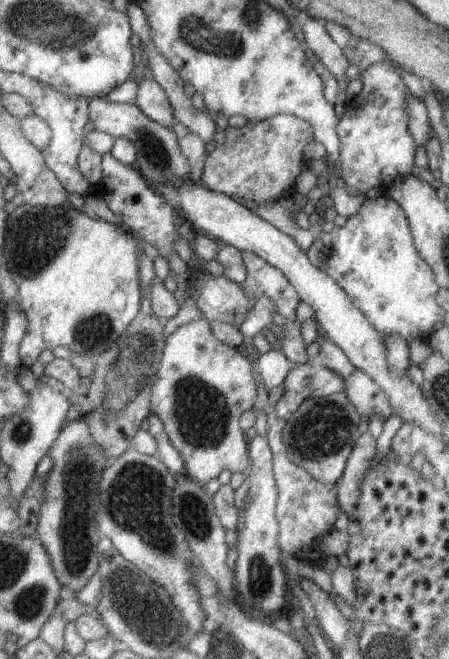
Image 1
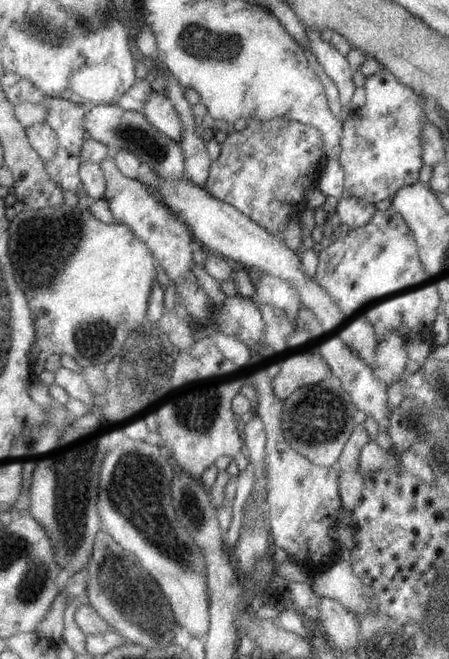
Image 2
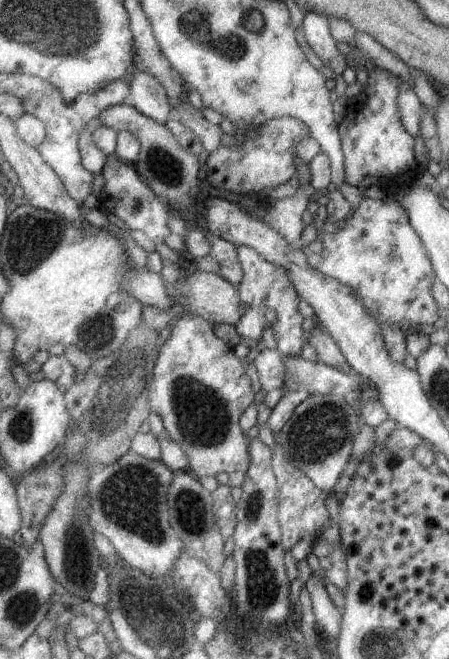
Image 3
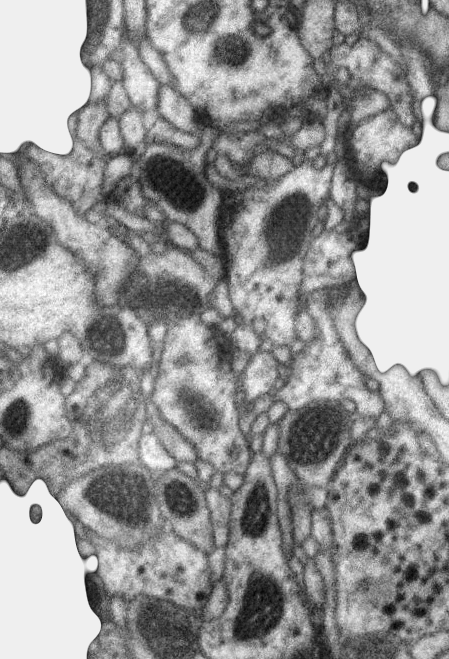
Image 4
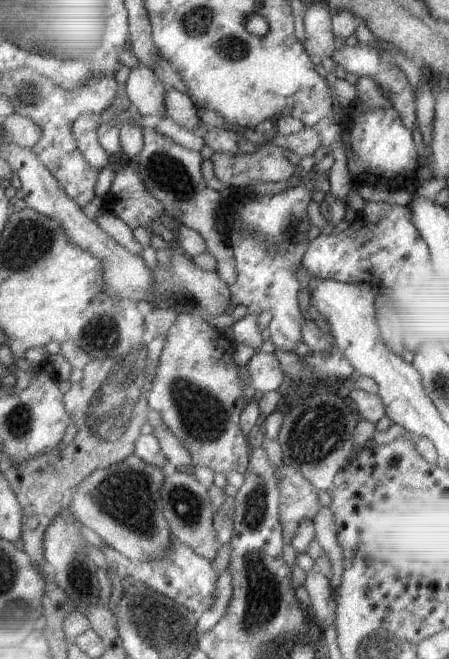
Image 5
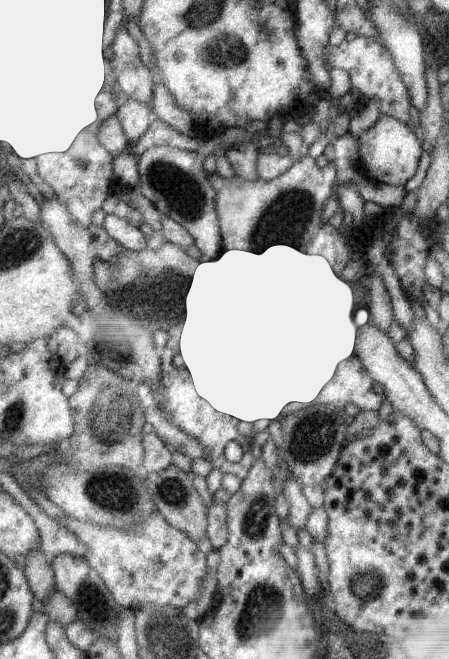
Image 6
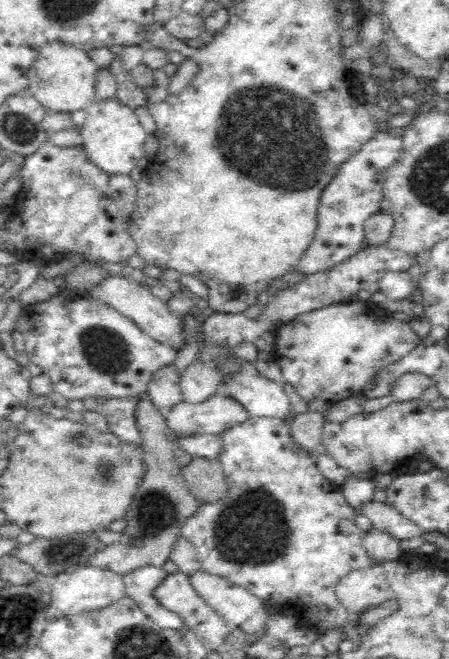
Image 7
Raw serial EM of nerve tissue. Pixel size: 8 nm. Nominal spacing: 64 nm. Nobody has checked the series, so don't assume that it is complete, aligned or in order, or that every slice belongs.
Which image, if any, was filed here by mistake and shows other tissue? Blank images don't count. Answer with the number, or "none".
7

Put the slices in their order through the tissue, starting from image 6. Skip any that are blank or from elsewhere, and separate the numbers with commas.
6, 4, 5, 3, 1, 2

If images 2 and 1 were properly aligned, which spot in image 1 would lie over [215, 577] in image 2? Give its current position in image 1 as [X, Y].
[218, 585]

